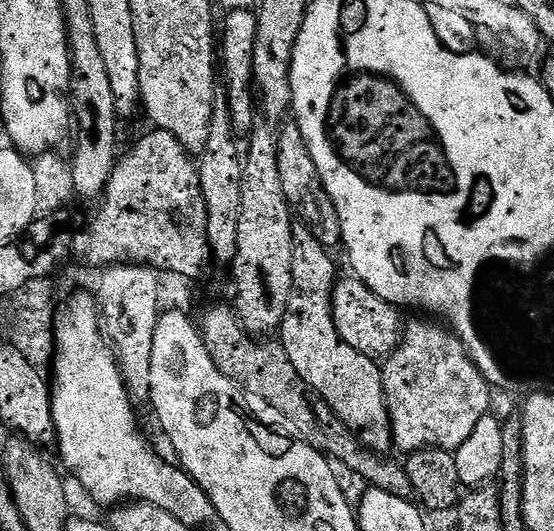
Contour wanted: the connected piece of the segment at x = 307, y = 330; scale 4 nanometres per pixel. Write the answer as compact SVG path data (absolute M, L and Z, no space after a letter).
M299 222L293 223L294 266L292 267L292 293L290 302L286 302L286 314L278 329L278 342L290 354L294 370L305 382L319 394L330 406L333 414L355 434L356 439L372 452L388 454L393 451L392 423L388 417L388 407L384 397L384 374L381 365L371 360L366 354L358 354L354 346L346 346L334 326L332 317L332 295L338 283L336 264L332 261L333 253L310 230Z

